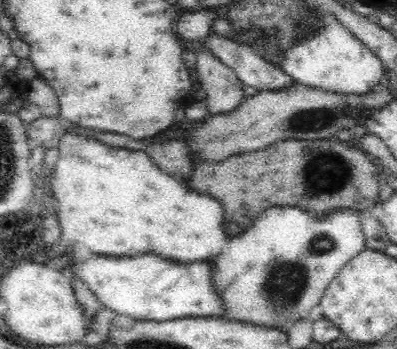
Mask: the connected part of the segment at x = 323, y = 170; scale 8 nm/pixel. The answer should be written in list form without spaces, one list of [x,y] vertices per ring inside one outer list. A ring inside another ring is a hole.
[[[286,139],[269,145],[265,150],[245,152],[239,156],[235,154],[215,164],[194,160],[193,167],[190,187],[215,196],[223,204],[225,230],[233,220],[255,220],[271,206],[299,206],[315,214],[331,212],[333,208],[351,208],[360,214],[378,202],[377,184],[381,167],[362,147],[356,148],[347,142],[334,144],[329,139]],[[233,192],[239,194],[239,200],[233,198]]]

